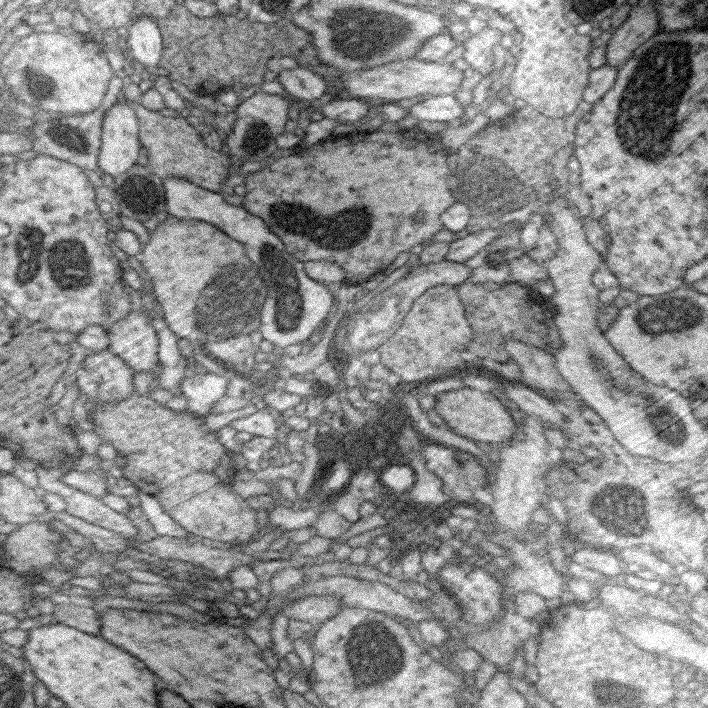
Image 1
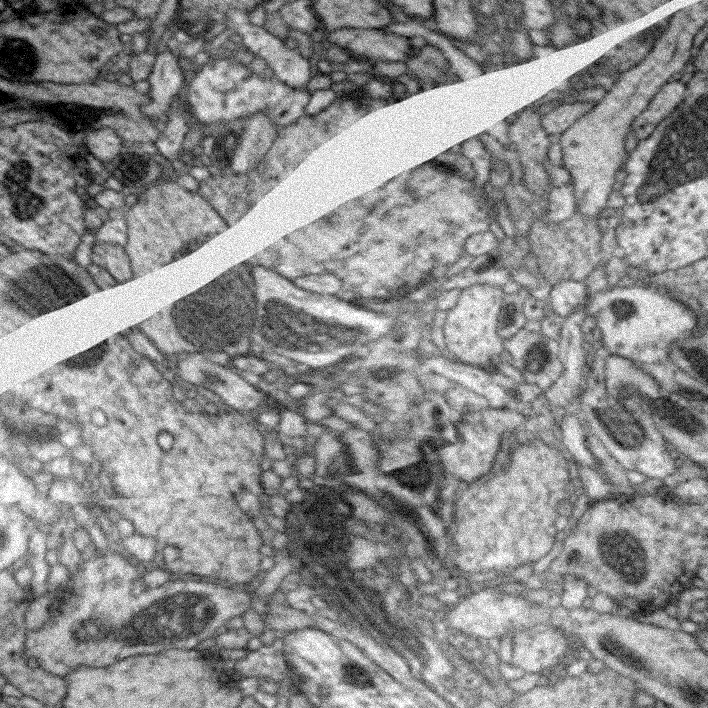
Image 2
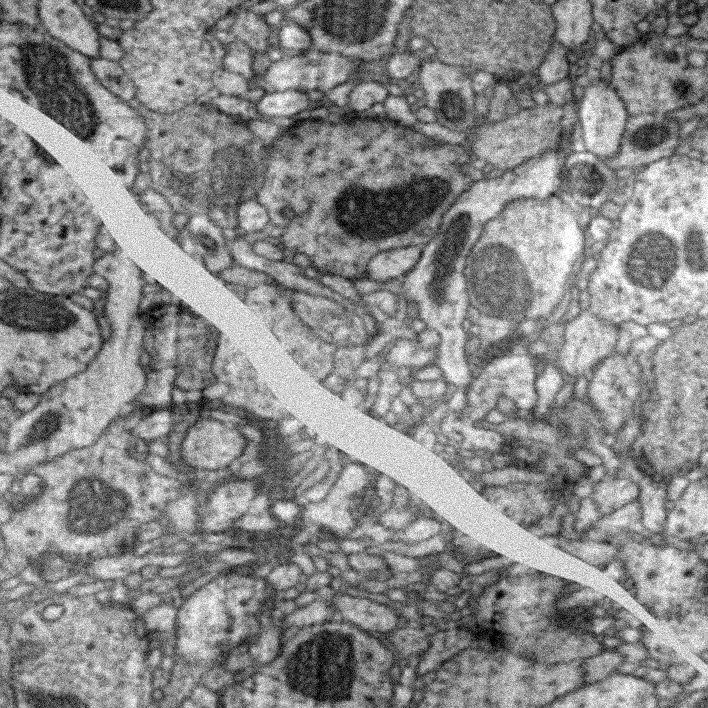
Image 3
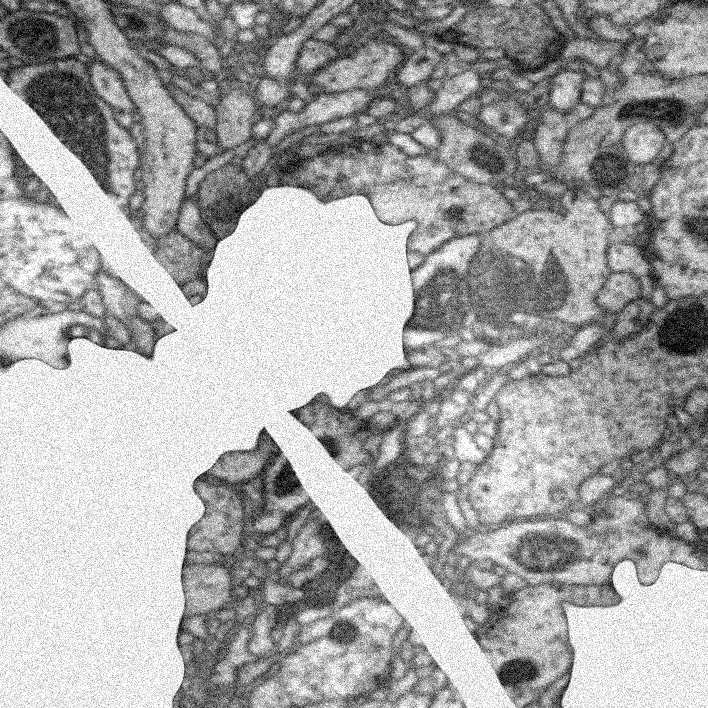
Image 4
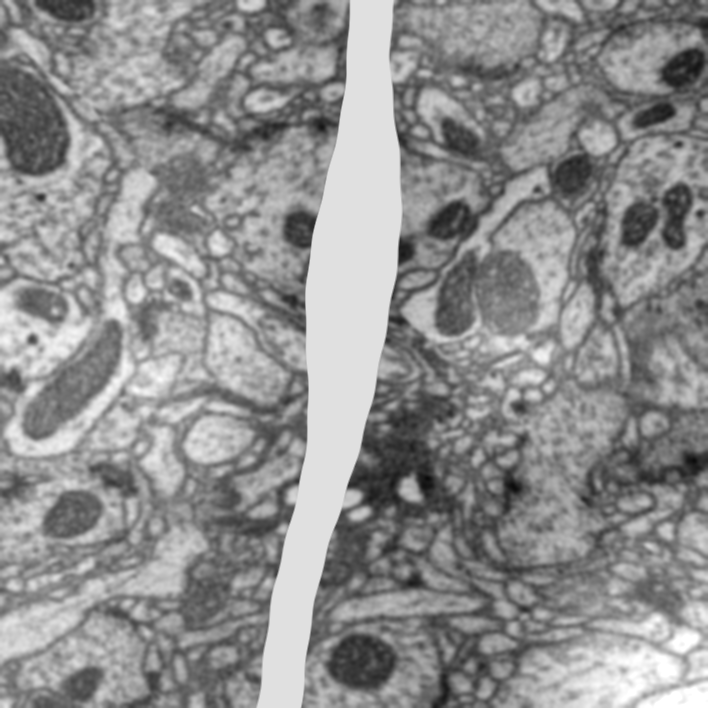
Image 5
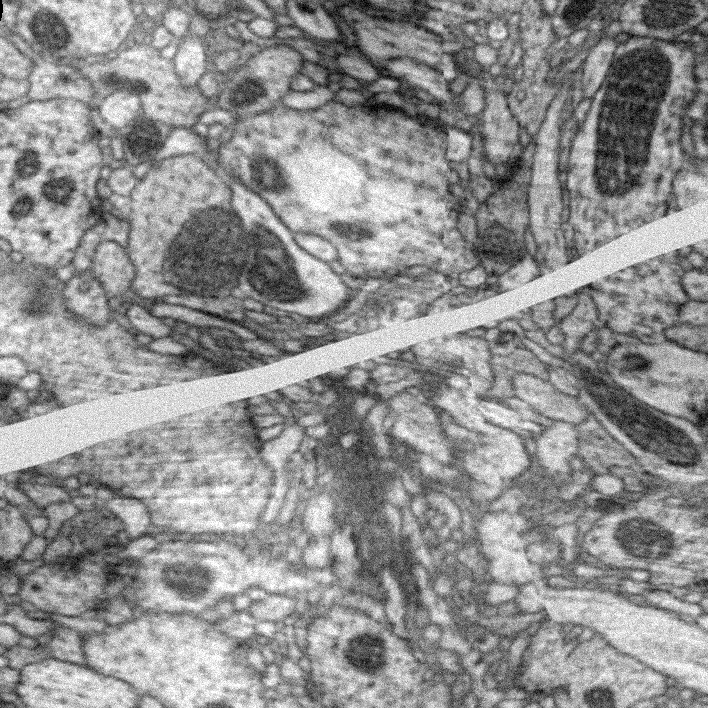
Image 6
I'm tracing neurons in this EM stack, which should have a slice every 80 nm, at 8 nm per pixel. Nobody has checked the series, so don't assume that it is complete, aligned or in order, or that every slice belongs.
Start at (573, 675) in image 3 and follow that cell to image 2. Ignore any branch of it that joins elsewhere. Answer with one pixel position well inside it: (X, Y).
(181, 697)

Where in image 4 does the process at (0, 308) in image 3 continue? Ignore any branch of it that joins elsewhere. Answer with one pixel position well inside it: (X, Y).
(49, 348)

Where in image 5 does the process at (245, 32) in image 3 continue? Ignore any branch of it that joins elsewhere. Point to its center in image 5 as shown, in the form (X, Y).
(209, 74)

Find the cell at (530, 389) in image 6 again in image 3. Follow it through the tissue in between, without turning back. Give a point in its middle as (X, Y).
(156, 390)

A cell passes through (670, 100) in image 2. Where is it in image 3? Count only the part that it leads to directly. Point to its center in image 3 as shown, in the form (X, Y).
(57, 10)

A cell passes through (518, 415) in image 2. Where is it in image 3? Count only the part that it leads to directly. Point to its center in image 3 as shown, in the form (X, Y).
(208, 444)

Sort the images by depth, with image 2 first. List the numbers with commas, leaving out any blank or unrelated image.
2, 4, 6, 5, 1, 3

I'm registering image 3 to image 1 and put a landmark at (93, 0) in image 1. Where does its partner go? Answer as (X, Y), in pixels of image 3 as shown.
(633, 0)

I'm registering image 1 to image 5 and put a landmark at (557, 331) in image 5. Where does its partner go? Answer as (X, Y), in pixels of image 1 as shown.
(158, 344)

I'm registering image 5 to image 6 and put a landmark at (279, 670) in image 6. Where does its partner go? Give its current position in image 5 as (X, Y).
(479, 678)

